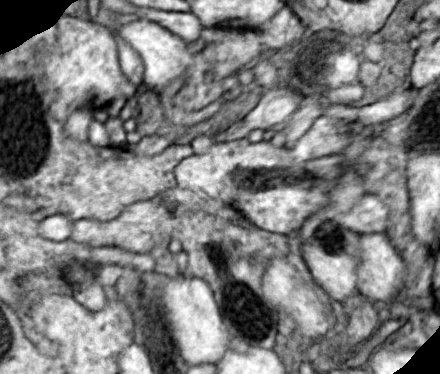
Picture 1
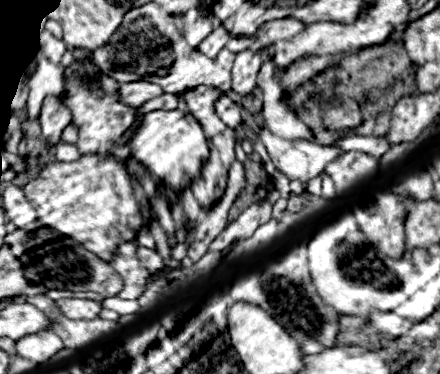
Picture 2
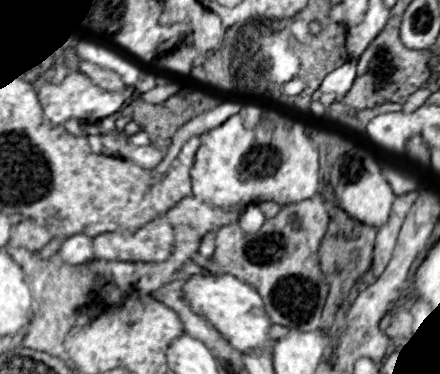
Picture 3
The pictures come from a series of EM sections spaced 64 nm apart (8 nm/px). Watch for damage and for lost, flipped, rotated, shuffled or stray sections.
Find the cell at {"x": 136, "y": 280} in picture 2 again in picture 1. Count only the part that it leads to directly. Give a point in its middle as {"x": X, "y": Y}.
{"x": 78, "y": 127}

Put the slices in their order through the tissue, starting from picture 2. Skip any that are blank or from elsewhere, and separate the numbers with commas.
2, 1, 3

